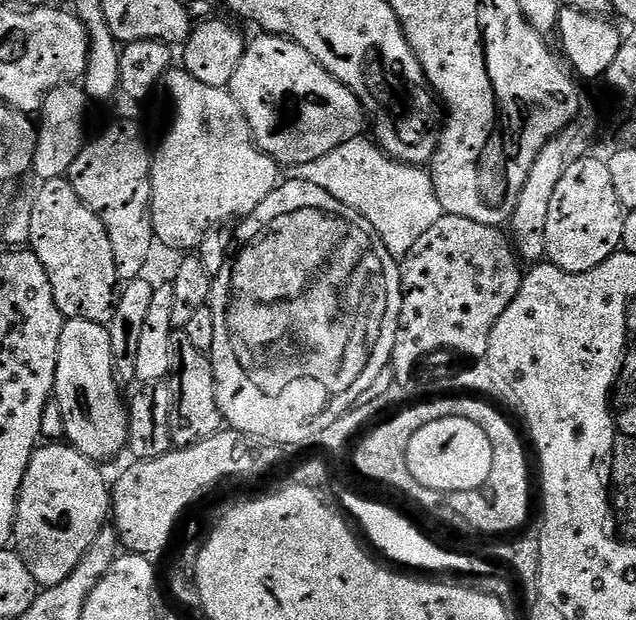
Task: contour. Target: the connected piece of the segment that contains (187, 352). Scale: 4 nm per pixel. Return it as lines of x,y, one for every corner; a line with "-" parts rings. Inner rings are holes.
185,330
175,331
174,347
176,355
174,358
174,371
172,373
172,423
170,433
174,439
173,447
179,449
187,448
212,438
217,432
223,431
224,421
222,410
218,405
219,377
214,374
213,359
207,353
196,350
196,346
192,346
192,342
188,342
188,334

